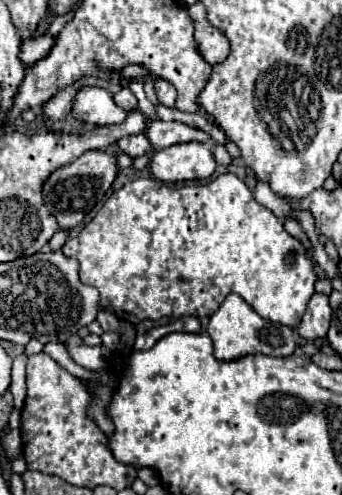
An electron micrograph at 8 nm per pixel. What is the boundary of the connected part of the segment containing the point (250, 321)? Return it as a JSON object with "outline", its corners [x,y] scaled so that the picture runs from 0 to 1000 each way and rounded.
{"outline":[[[675,592],[658,600],[652,616],[617,636],[611,657],[605,657],[605,673],[623,685],[623,717],[646,729],[675,729],[675,725],[699,725],[711,717],[728,713],[769,713],[769,717],[798,717],[798,721],[839,721],[857,717],[863,709],[863,685],[857,685],[857,665],[833,661],[822,653],[798,653],[781,648],[769,640],[757,640],[699,596]]]}

